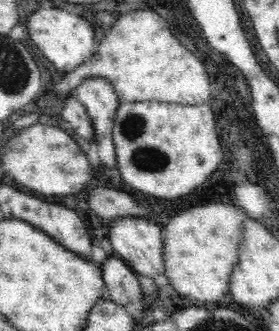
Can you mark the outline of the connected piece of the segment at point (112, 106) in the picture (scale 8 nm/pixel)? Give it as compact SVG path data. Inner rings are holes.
M89 75L81 77L74 91L86 110L94 128L101 167L116 168L114 125L121 105L118 90L112 78L108 76Z

